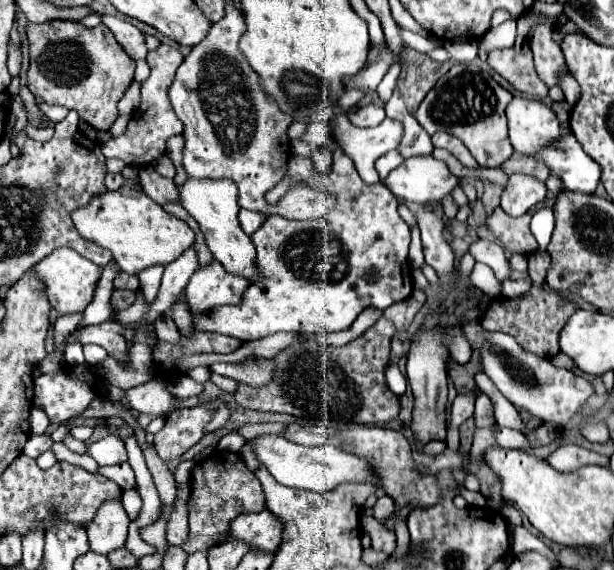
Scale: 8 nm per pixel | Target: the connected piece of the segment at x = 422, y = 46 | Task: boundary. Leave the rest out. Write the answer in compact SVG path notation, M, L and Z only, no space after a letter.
M399 29L399 33L406 46L413 48L420 53L426 54L435 47L443 46L443 40L431 41L406 29Z

